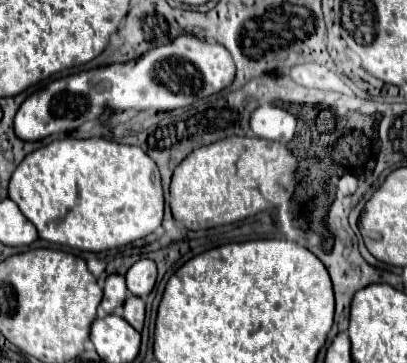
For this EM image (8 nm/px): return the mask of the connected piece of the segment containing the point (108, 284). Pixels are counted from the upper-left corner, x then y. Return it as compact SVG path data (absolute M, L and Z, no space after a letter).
M109 275L105 281L105 297L101 301L101 309L105 313L113 313L117 307L123 305L125 297L127 297L125 277L123 275Z

